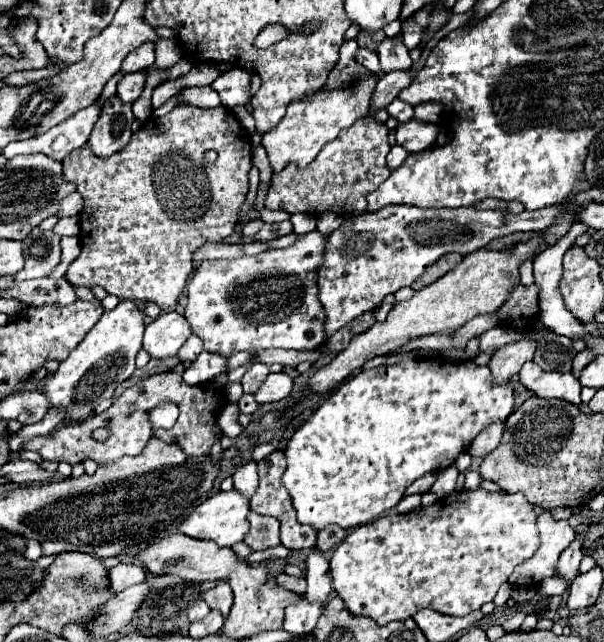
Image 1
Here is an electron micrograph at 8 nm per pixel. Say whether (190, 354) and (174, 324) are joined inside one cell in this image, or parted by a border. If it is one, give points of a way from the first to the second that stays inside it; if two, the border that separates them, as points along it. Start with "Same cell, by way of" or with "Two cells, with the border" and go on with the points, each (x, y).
Two cells, with the border (177, 356), (180, 347), (182, 347), (182, 345), (184, 345), (184, 343), (190, 338), (190, 335), (193, 334)

